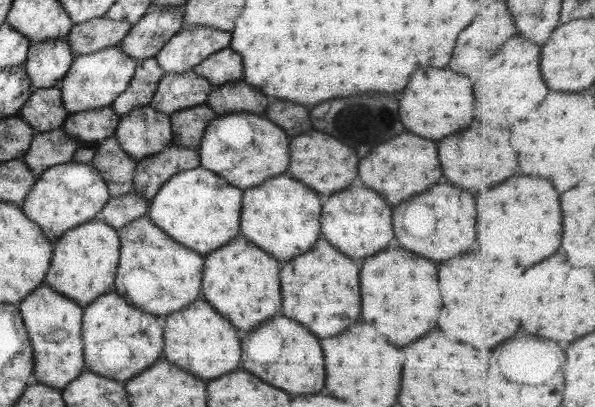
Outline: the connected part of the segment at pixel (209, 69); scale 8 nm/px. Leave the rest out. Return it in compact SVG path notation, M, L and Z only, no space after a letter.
M229 47L209 55L197 66L194 66L192 71L205 81L209 81L212 87L243 78L241 57Z

